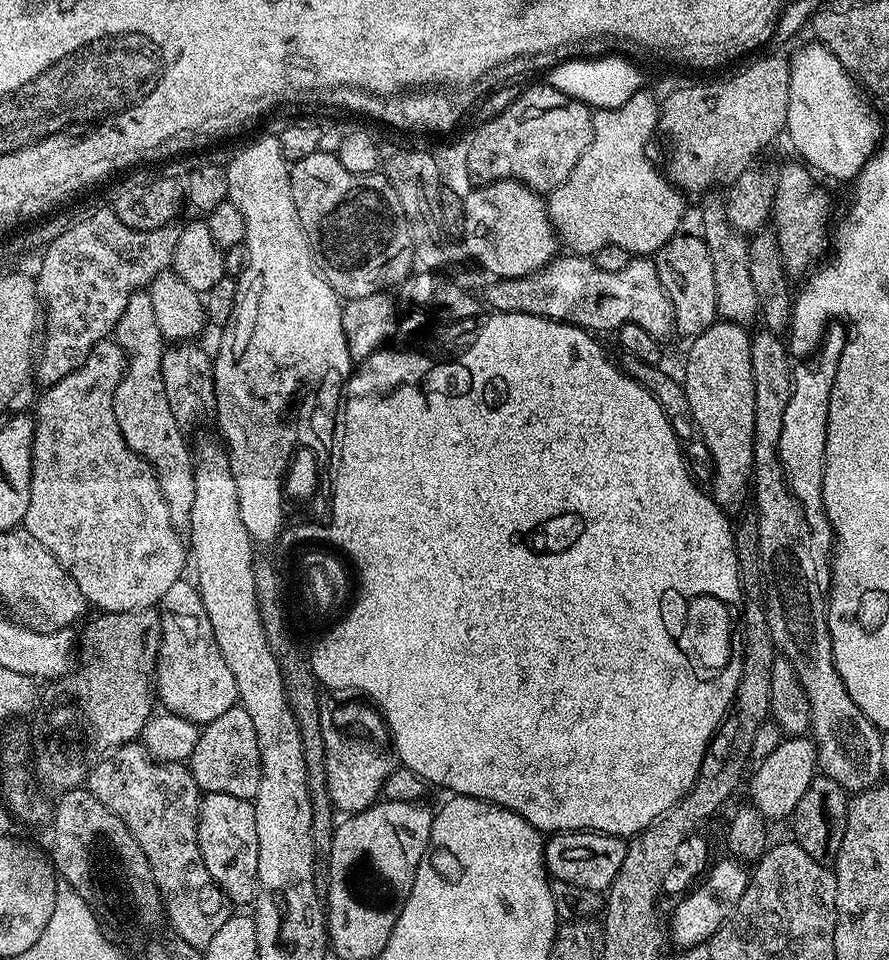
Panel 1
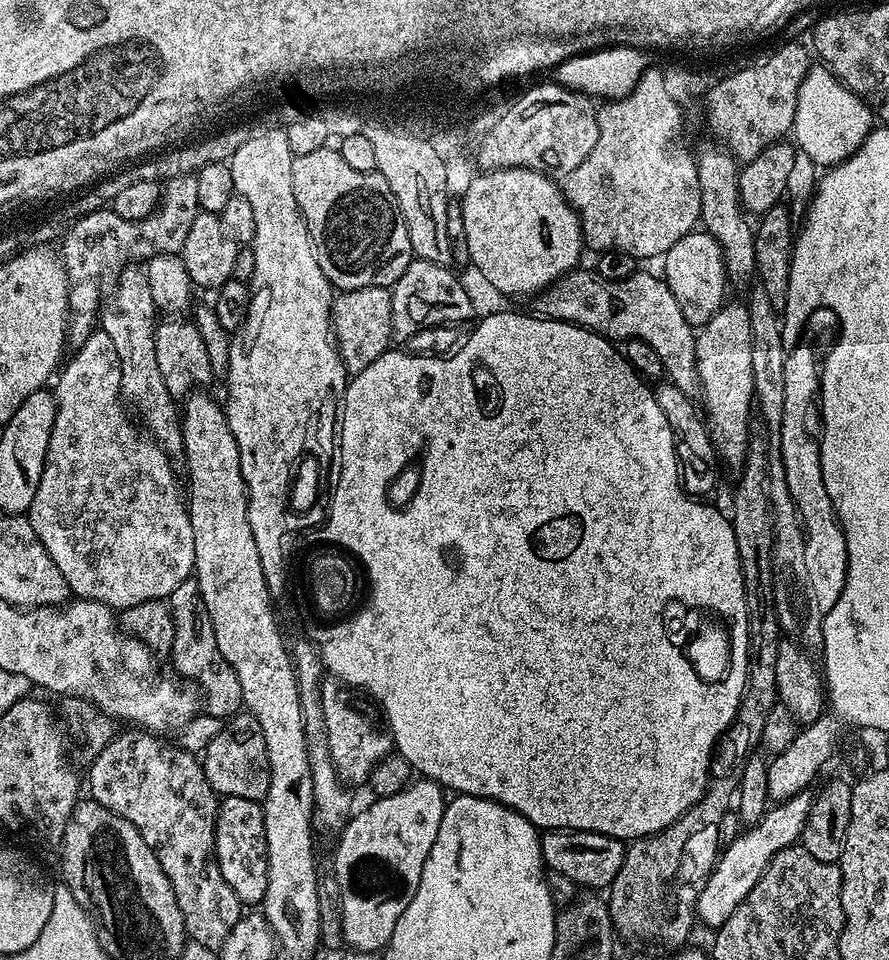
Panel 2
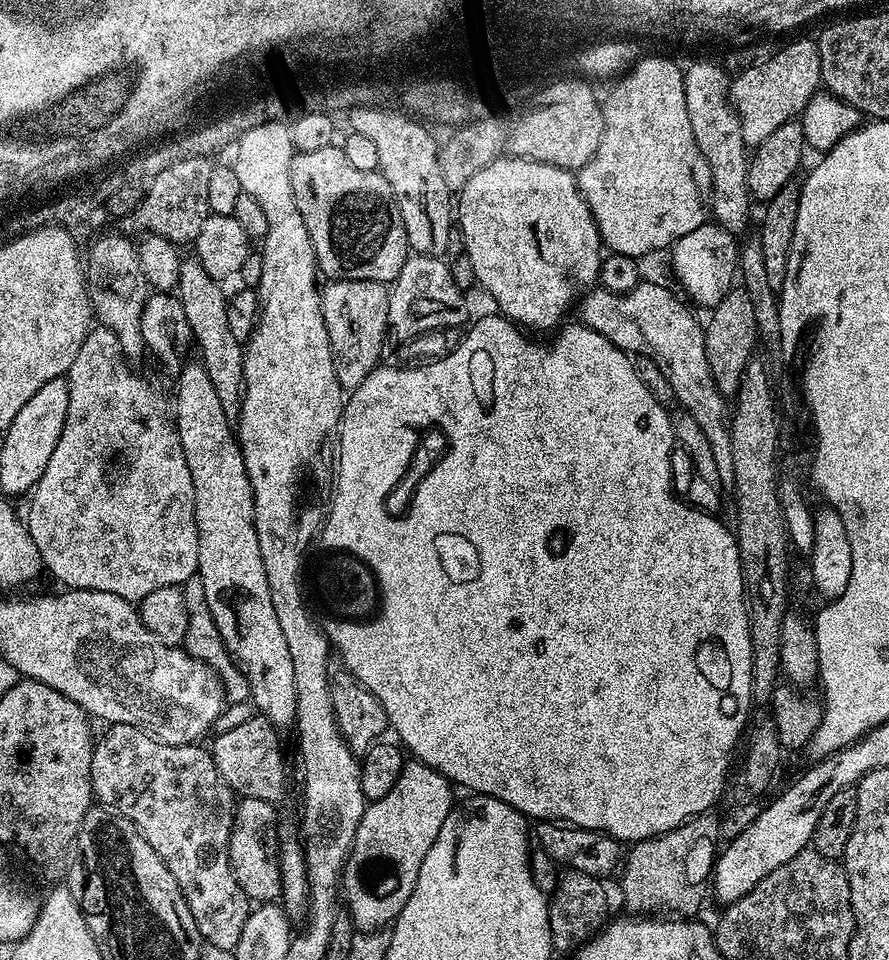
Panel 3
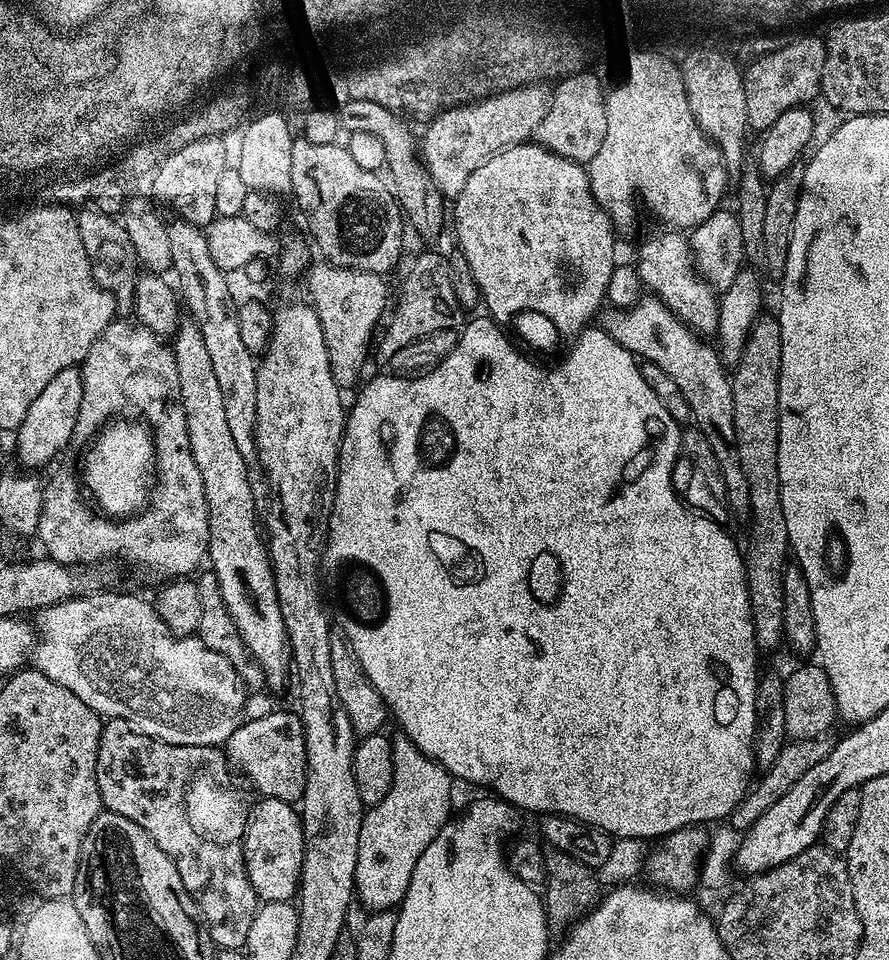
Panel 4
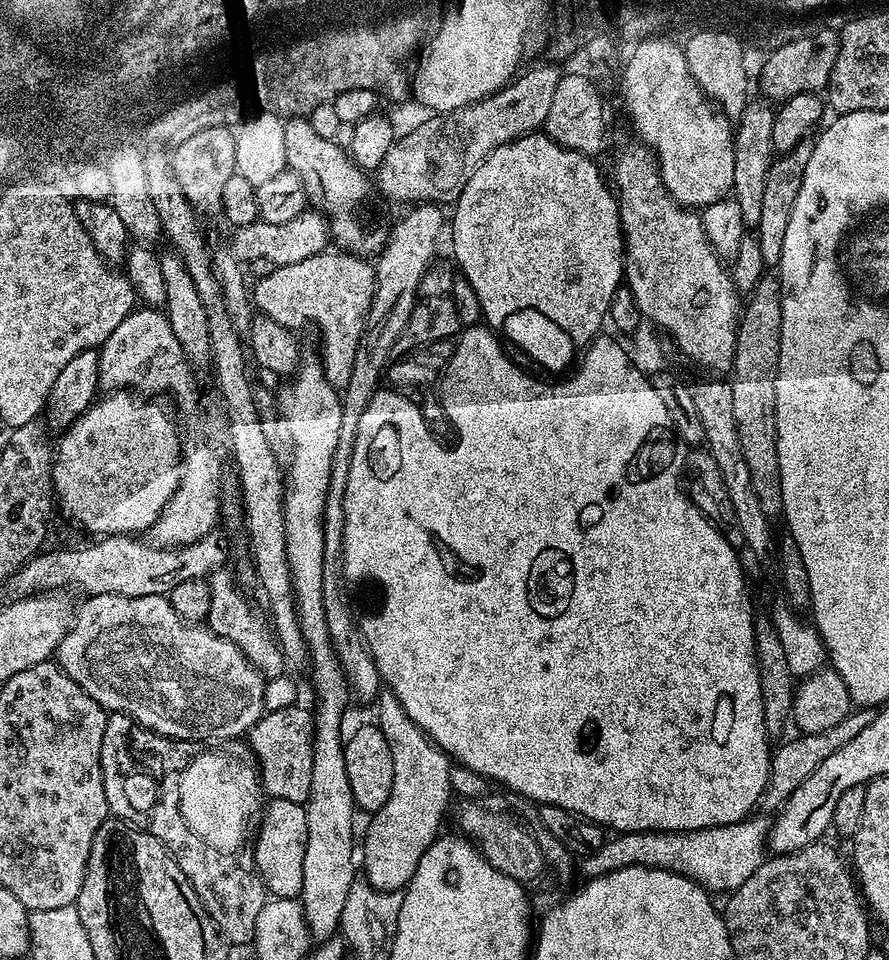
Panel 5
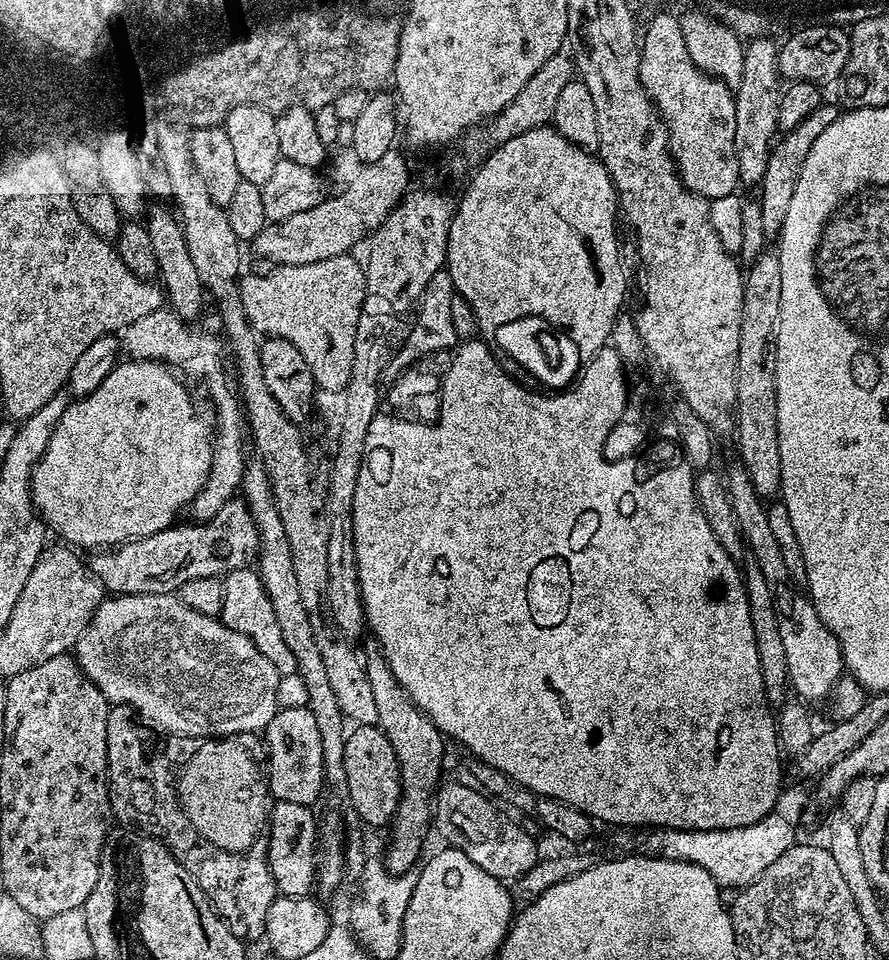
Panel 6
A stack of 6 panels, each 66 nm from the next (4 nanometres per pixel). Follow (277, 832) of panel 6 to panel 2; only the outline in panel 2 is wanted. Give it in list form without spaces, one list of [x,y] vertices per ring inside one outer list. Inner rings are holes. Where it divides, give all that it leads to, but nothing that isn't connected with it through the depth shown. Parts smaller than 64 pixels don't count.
[[[226,796],[219,801],[216,810],[216,861],[218,870],[222,870],[222,878],[226,878],[226,886],[234,890],[241,905],[263,905],[268,855],[264,810],[257,801],[237,796]]]

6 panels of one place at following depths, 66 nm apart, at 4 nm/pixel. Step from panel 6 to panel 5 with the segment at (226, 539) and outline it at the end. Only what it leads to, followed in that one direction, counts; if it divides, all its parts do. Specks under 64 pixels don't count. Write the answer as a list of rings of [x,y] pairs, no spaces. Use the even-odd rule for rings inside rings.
[[[219,531],[203,536],[198,542],[184,544],[180,548],[158,548],[151,542],[145,542],[135,535],[106,536],[97,539],[96,544],[86,548],[60,548],[57,552],[45,551],[26,561],[24,565],[6,581],[9,601],[24,600],[28,596],[56,594],[60,588],[69,588],[72,592],[84,592],[85,597],[101,596],[102,594],[118,594],[126,598],[142,598],[143,596],[163,596],[171,593],[172,587],[187,580],[202,580],[218,568],[225,567],[228,552],[224,549],[224,540]]]

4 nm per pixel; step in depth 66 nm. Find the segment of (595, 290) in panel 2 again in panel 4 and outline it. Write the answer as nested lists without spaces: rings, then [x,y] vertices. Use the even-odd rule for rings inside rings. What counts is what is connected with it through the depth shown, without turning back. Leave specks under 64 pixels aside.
[[[651,294],[641,295],[639,301],[629,308],[609,307],[603,313],[604,321],[602,327],[604,331],[610,334],[610,338],[614,338],[614,342],[618,342],[626,350],[630,350],[632,355],[641,361],[658,366],[666,374],[670,374],[670,378],[678,386],[678,390],[682,390],[682,398],[686,398],[686,402],[692,411],[692,420],[695,427],[700,429],[700,433],[704,435],[710,447],[714,450],[714,457],[718,460],[718,466],[721,467],[723,481],[726,486],[726,498],[731,511],[736,516],[751,517],[752,503],[750,502],[750,486],[746,486],[746,474],[742,474],[742,466],[738,458],[738,450],[736,449],[736,435],[734,434],[734,394],[732,393],[732,382],[730,372],[720,359],[720,353],[716,351],[711,343],[703,344],[701,337],[692,329],[687,328],[679,318],[670,311],[660,299]]]

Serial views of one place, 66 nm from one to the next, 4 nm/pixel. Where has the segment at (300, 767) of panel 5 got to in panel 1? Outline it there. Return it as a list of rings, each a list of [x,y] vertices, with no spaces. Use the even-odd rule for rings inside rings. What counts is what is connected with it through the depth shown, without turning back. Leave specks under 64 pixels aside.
[[[239,706],[218,714],[200,729],[198,746],[186,762],[194,782],[204,792],[234,794],[234,798],[255,801],[258,782],[262,782],[262,762],[258,754],[258,738],[254,738],[254,722]]]

